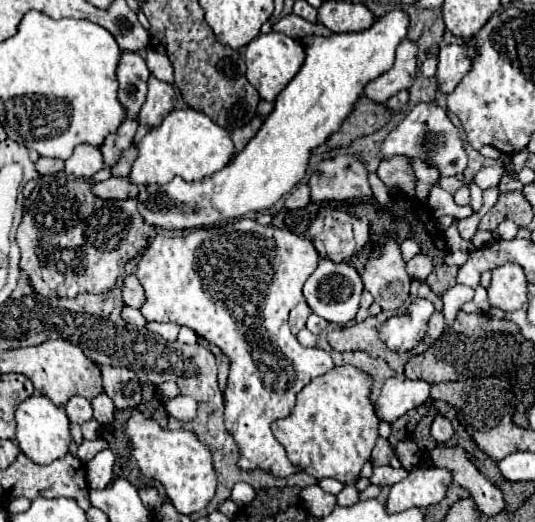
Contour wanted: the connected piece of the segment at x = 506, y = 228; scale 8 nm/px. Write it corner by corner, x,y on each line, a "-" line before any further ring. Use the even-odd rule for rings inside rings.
503,220
495,230
493,230
493,236
495,240
513,240
515,234
517,234
517,224
511,222
511,220

